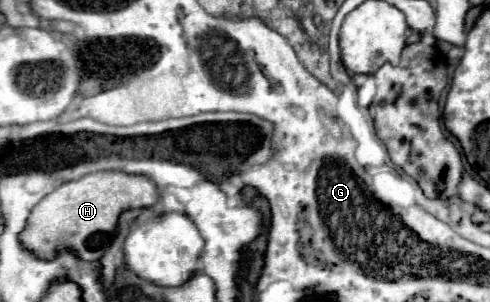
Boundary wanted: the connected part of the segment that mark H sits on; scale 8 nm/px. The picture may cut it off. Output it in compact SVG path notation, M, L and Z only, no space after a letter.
M110 170L92 172L78 180L64 182L44 196L30 212L28 224L20 232L20 244L42 260L54 260L60 252L74 252L74 256L84 262L98 262L114 238L118 214L126 208L154 206L156 200L158 188L146 176Z

